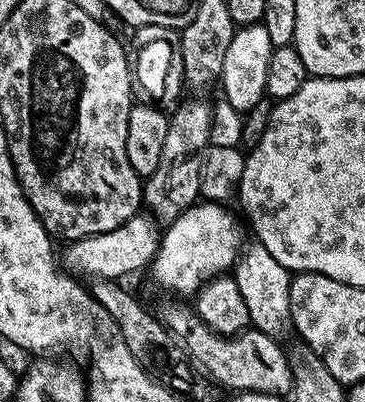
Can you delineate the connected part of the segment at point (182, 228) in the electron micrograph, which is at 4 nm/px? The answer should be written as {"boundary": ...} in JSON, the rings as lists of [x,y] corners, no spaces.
{"boundary":[[[202,201],[188,206],[174,221],[164,227],[161,245],[151,263],[153,278],[165,290],[174,290],[174,295],[196,295],[204,282],[224,275],[236,267],[241,256],[243,241],[241,230],[233,214],[220,202]]]}

